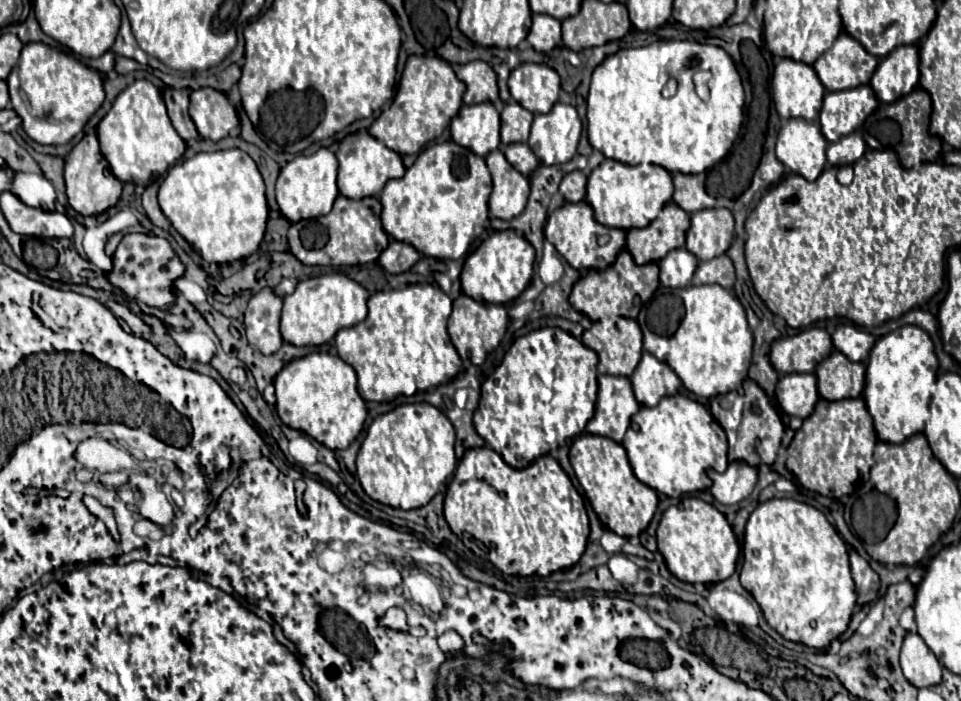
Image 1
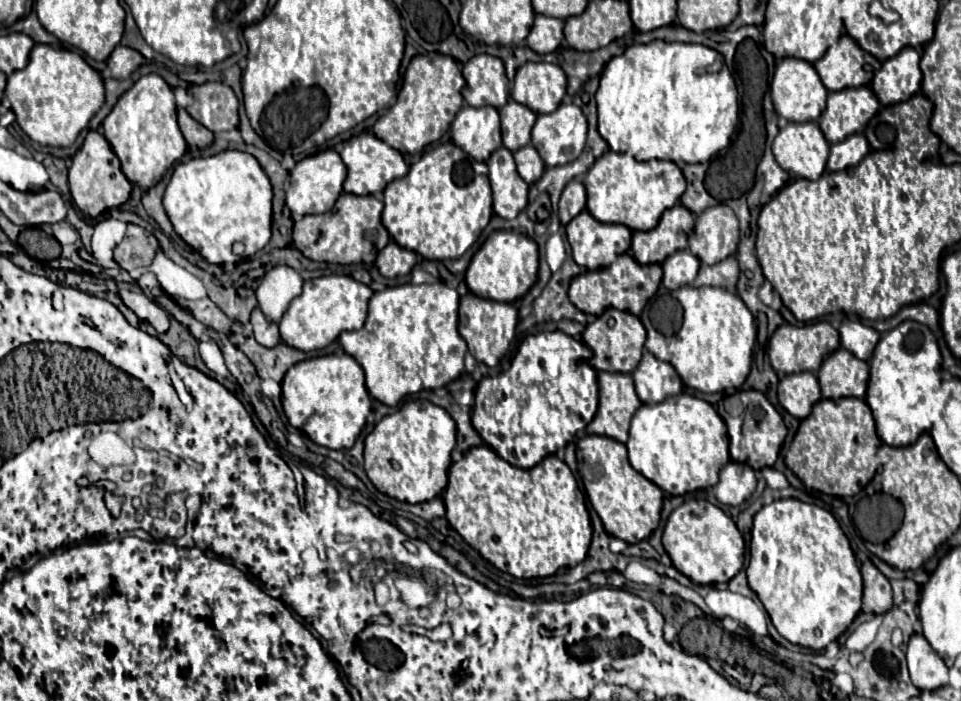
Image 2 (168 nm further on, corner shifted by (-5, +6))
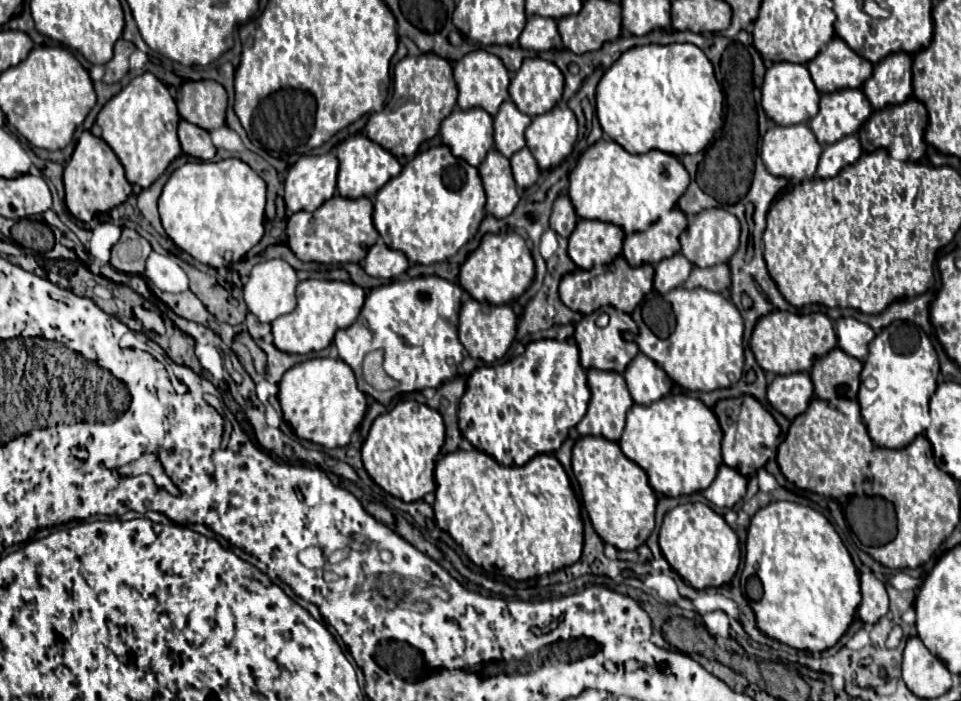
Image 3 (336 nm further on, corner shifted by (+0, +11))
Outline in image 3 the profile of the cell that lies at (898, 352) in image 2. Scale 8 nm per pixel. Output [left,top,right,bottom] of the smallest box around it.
[858,321,940,449]

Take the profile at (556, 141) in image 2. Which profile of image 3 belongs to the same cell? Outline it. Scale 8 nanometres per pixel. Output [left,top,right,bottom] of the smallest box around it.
[526,101,578,169]

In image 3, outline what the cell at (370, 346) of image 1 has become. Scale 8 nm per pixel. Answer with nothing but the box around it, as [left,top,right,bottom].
[334,275,464,405]

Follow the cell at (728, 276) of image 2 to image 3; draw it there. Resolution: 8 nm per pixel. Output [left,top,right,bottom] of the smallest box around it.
[684,263,730,295]

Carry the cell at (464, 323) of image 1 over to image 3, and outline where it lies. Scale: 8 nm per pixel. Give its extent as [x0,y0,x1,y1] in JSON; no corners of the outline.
[458,299,516,363]

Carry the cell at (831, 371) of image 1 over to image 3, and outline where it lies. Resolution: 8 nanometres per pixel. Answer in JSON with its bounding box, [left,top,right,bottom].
[810,347,862,399]

